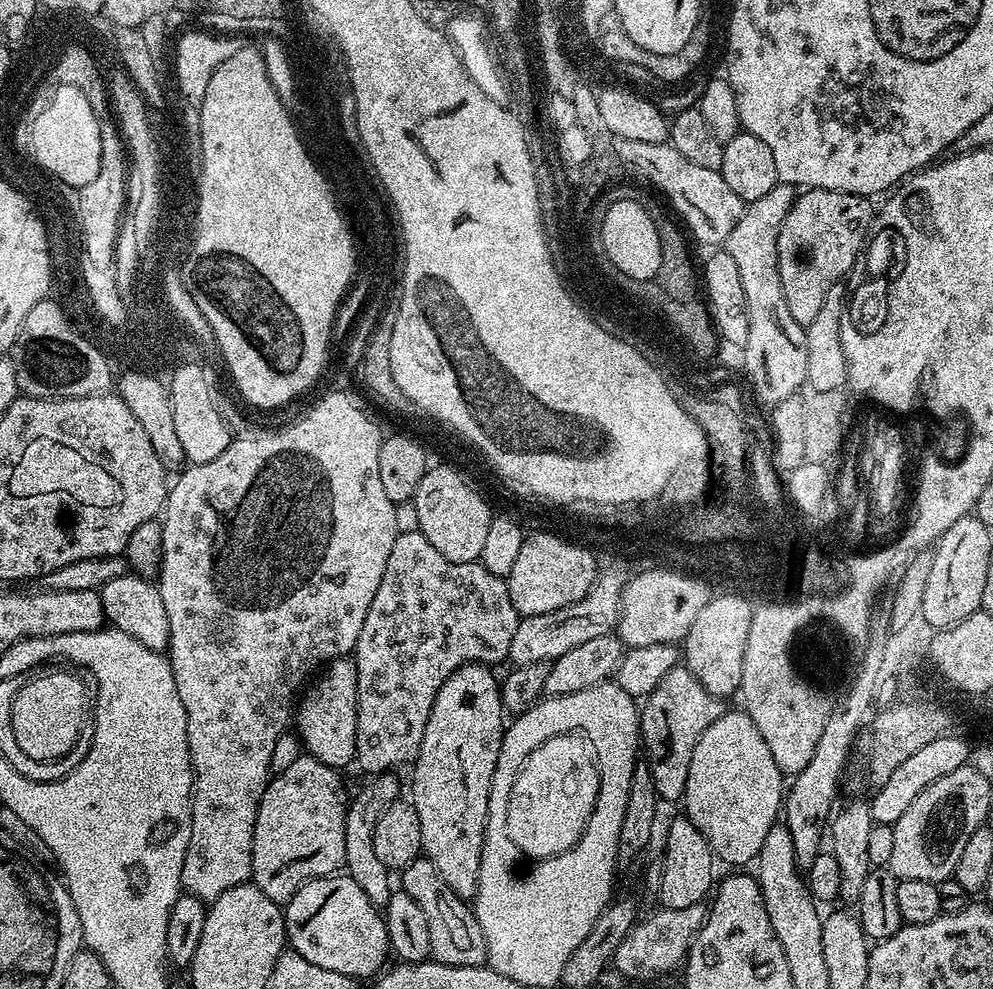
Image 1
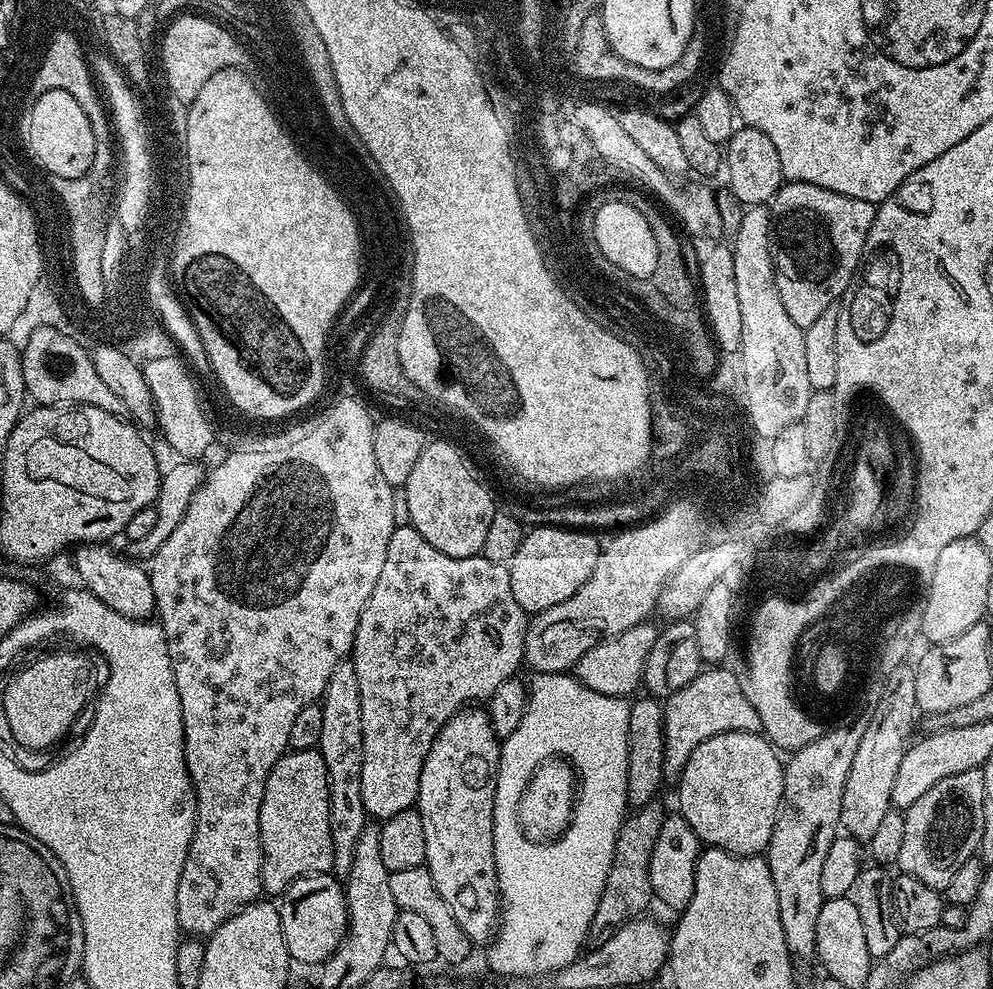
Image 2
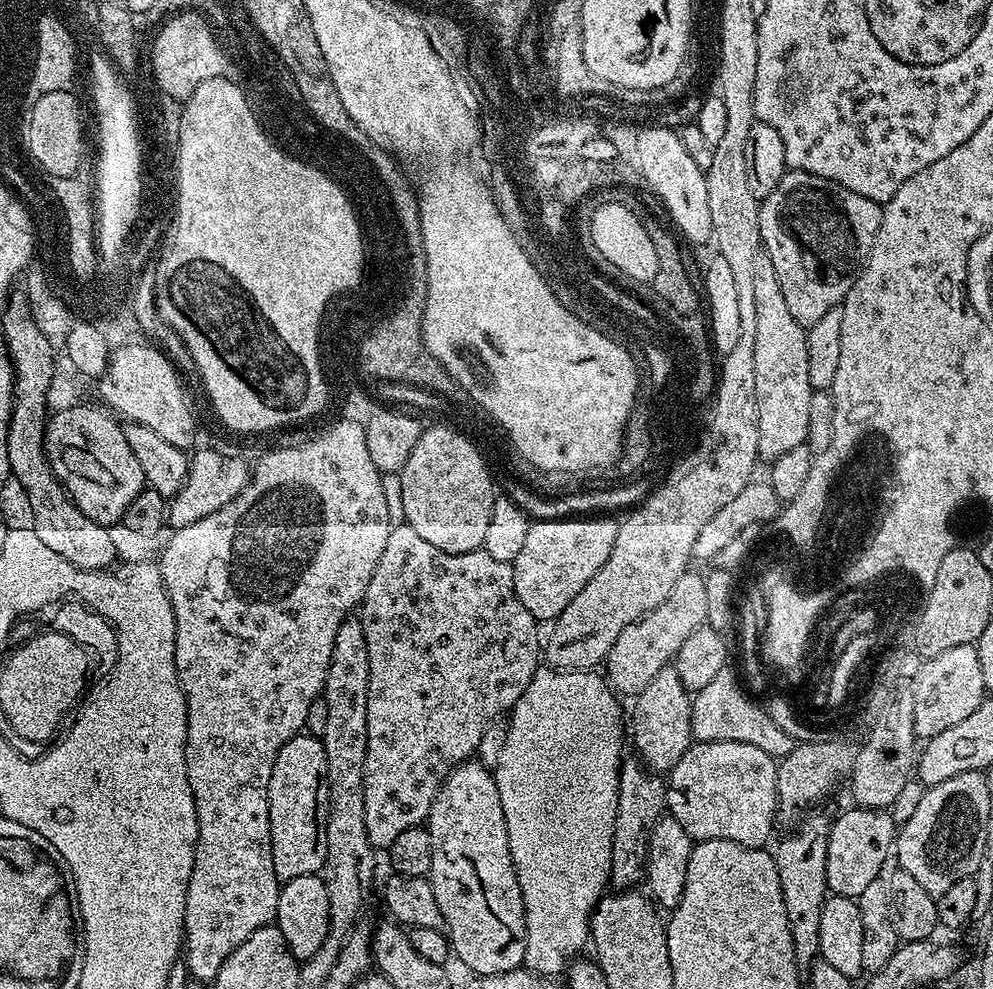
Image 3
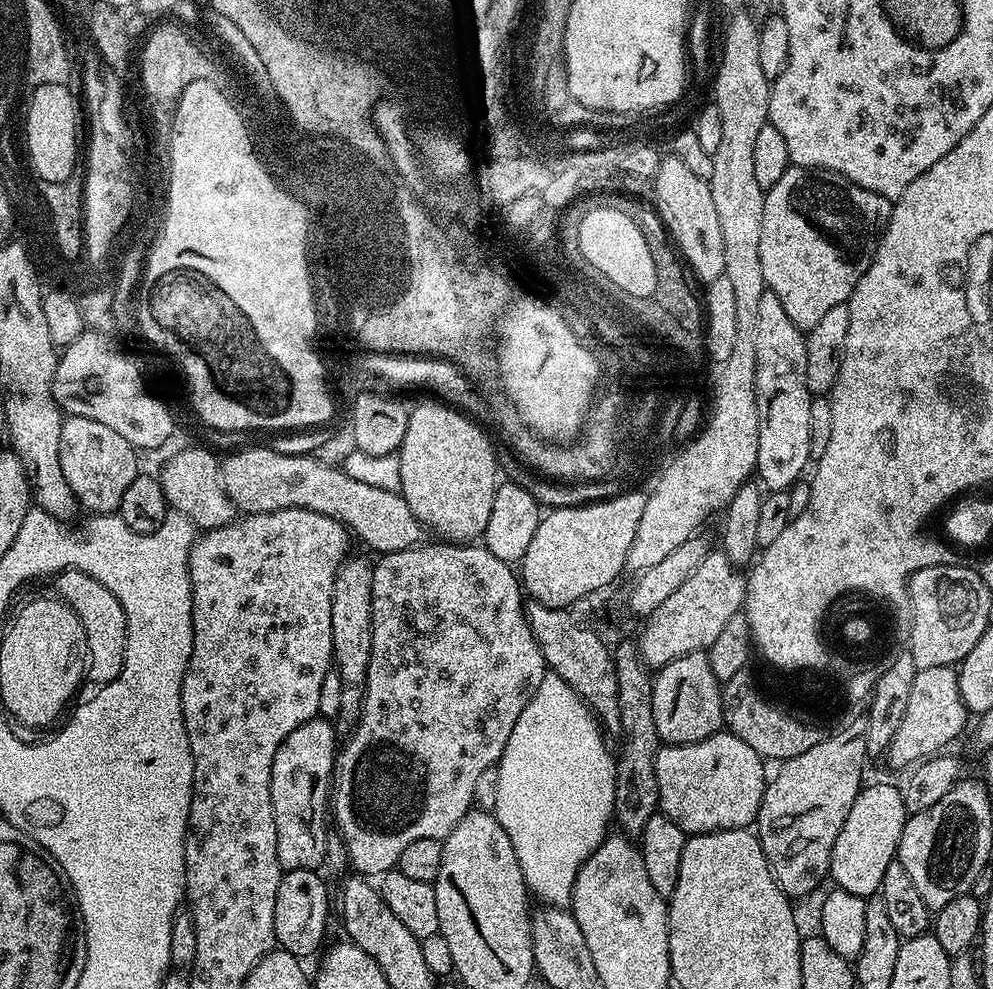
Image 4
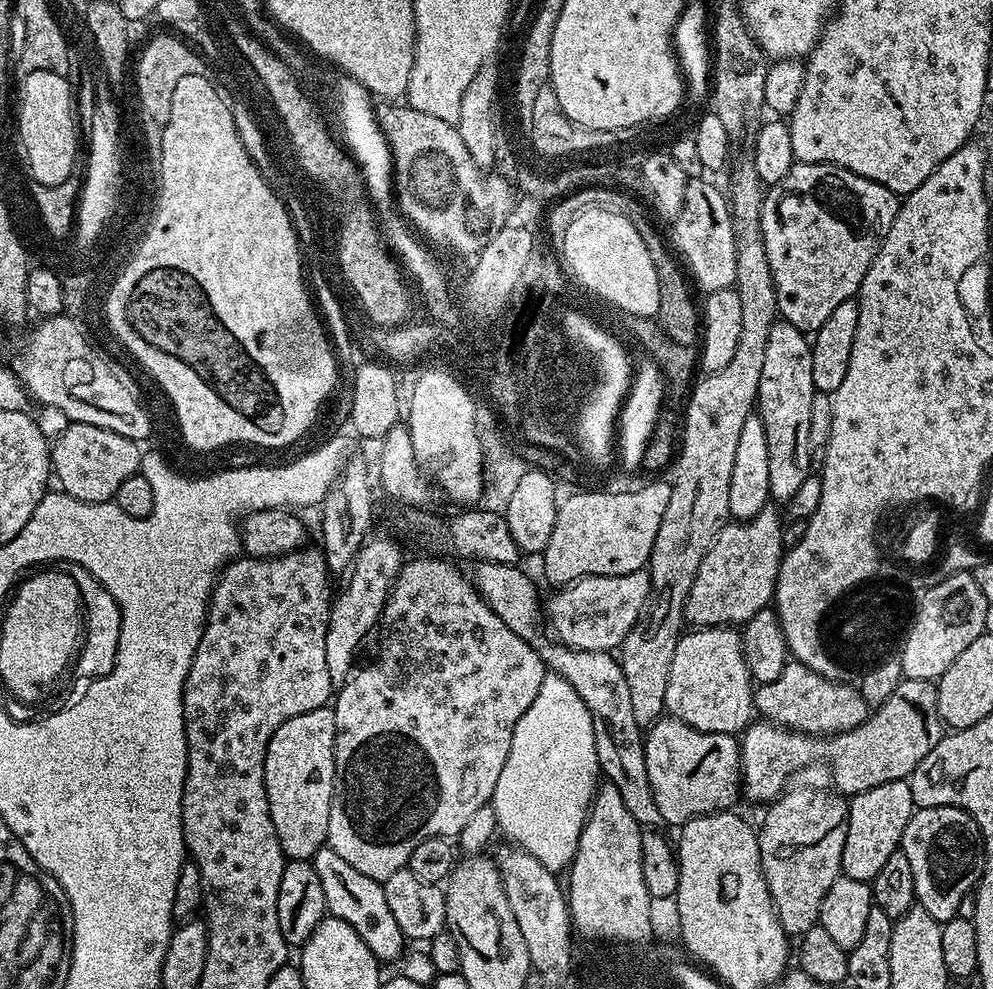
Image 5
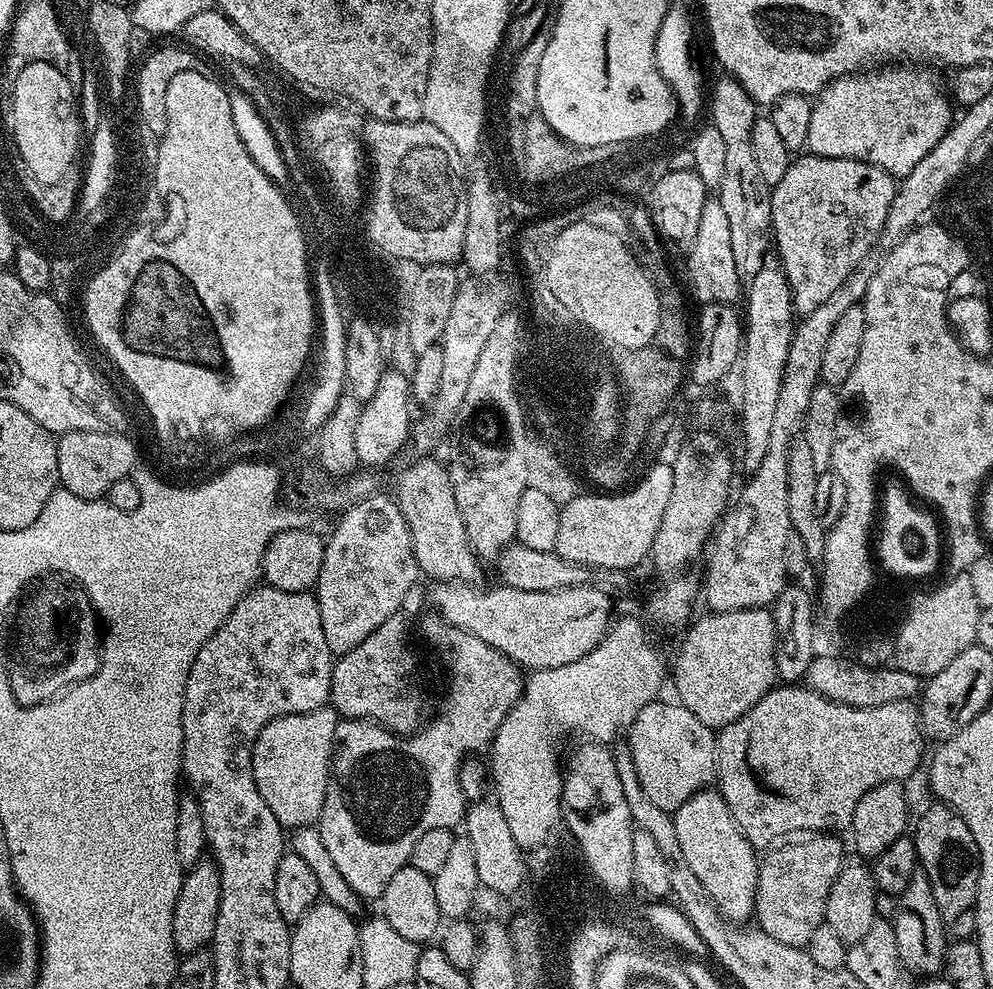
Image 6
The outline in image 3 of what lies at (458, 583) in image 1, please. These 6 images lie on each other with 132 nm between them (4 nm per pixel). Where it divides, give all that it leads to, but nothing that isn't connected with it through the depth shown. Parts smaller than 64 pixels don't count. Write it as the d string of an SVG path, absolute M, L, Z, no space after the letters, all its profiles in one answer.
M398 524L390 530L390 538L386 538L386 546L382 550L382 558L378 558L378 567L374 569L374 578L370 578L370 586L366 586L364 600L358 605L358 619L366 634L366 654L370 654L370 690L366 702L366 762L364 763L364 805L366 806L366 834L373 849L387 850L394 838L402 834L402 830L421 827L427 821L434 798L449 772L458 764L476 756L476 747L482 742L482 734L491 720L511 713L512 708L522 698L526 686L534 678L538 665L542 660L542 628L518 602L518 594L514 594L514 574L512 565L498 562L498 558L490 558L483 550L466 554L446 554L446 550L438 550L438 546L430 546L426 538L421 538L409 524Z

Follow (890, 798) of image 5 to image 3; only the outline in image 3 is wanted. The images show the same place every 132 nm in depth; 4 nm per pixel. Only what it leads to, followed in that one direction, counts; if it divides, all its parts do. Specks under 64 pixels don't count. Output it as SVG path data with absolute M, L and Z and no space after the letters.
M851 806L832 820L826 846L826 882L834 896L859 898L870 882L881 879L884 863L890 860L898 825L891 811Z

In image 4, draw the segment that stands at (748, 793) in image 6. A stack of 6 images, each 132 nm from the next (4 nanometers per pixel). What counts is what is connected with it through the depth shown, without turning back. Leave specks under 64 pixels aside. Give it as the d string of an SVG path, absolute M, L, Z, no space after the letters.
M930 666L917 671L914 686L910 686L910 698L906 702L906 714L902 714L902 722L898 722L898 730L894 730L892 740L888 743L886 757L892 768L904 768L907 764L919 765L920 761L928 759L945 751L944 748L964 728L964 723L970 719L970 713L965 708L958 690L957 669L946 666Z

